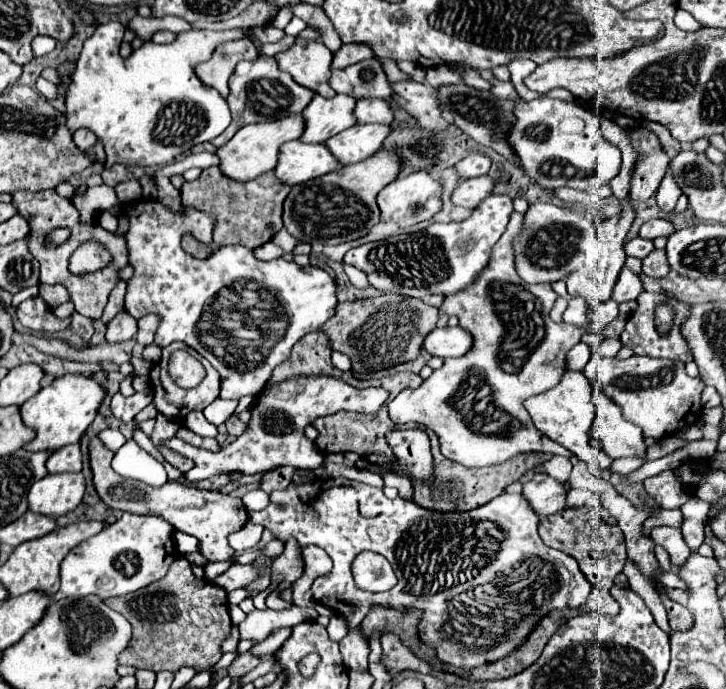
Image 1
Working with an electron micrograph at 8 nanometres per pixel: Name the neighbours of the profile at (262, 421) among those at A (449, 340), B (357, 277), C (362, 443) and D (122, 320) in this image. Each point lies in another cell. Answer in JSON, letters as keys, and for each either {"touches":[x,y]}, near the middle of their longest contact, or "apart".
{"A":"apart","B":"apart","C":{"touches":[347,410]},"D":"apart"}

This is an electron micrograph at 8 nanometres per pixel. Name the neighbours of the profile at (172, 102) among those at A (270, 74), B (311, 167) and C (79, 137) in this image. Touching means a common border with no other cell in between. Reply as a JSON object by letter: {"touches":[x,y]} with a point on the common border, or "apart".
{"A":{"touches":[230,119]},"B":"apart","C":{"touches":[89,130]}}

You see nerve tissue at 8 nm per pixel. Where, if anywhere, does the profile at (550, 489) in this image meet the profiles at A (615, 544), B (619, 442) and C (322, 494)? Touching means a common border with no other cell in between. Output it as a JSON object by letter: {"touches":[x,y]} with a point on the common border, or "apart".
{"A":{"touches":[553,513]},"B":"apart","C":{"touches":[531,506]}}

